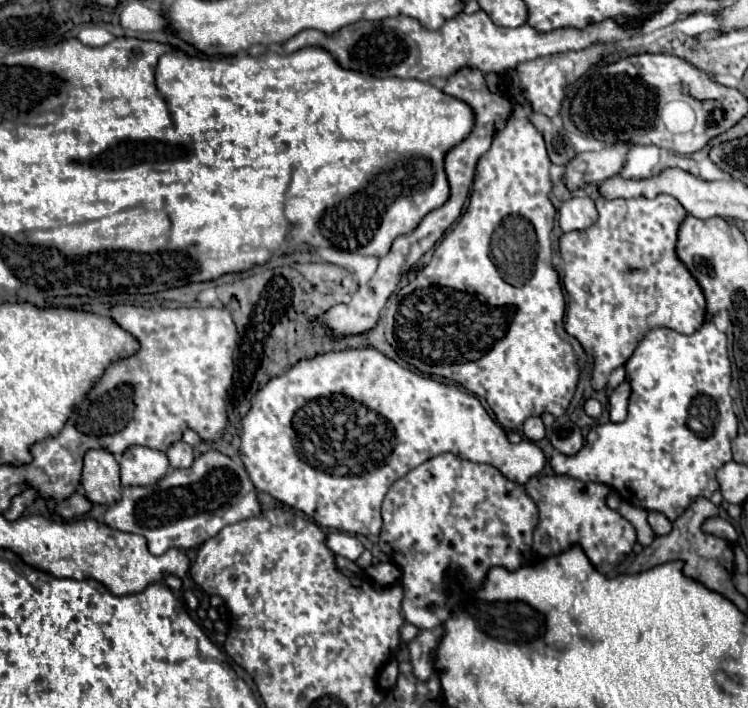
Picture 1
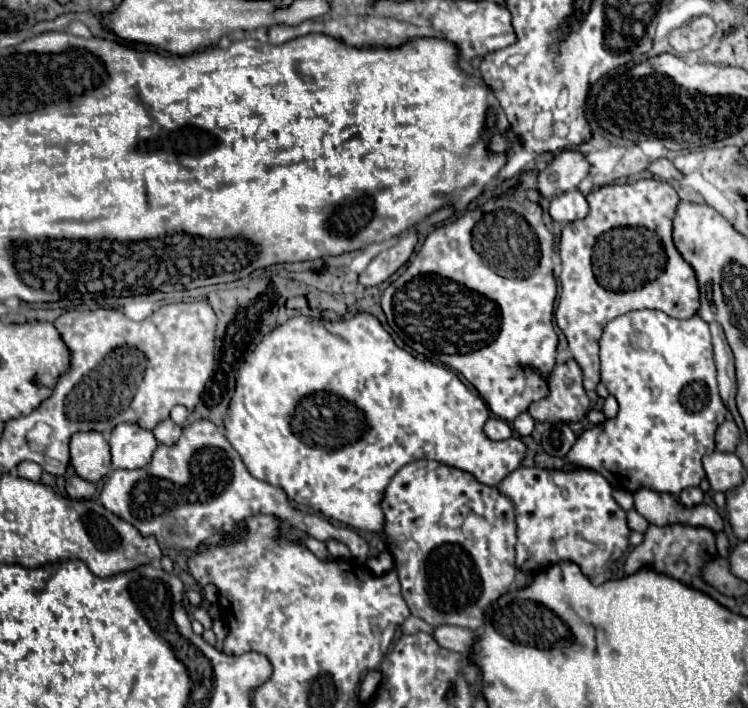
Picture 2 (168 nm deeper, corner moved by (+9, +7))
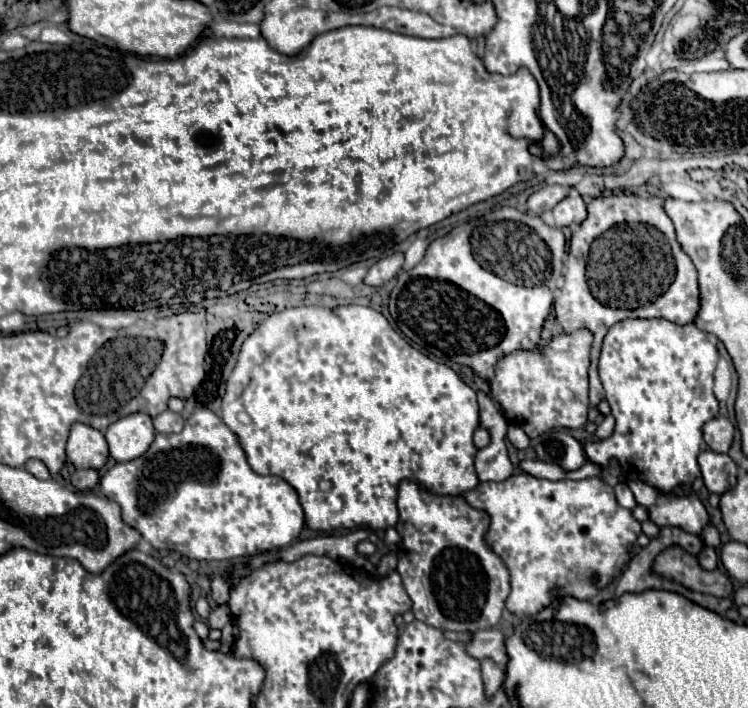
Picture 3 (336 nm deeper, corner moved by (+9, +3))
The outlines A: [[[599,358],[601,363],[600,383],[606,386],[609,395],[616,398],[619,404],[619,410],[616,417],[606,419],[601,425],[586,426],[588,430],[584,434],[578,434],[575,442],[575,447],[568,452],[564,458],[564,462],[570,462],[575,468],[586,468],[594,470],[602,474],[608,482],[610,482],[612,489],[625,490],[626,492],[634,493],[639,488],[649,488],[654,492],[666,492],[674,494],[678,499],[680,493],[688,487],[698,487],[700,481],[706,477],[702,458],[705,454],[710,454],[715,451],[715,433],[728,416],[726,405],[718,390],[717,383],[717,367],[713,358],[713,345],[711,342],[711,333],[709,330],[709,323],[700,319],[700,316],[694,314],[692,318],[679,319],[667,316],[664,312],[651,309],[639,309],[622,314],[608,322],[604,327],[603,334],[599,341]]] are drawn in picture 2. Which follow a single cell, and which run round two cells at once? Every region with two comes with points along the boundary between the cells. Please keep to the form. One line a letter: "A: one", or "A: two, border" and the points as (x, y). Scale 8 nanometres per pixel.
A: one

